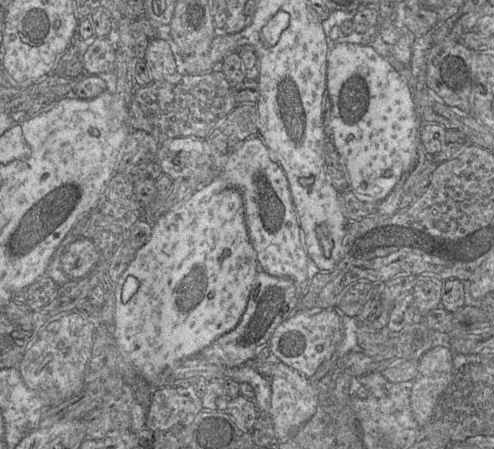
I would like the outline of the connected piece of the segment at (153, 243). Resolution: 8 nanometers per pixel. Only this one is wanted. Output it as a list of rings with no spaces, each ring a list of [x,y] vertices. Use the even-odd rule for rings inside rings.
[[[217,177],[209,184],[200,187],[184,201],[176,204],[153,223],[149,240],[137,249],[134,259],[119,277],[115,290],[113,335],[123,358],[138,371],[145,381],[151,383],[164,370],[178,361],[199,355],[202,349],[237,326],[246,309],[257,274],[258,259],[248,234],[242,195],[237,189],[228,186],[222,178]]]

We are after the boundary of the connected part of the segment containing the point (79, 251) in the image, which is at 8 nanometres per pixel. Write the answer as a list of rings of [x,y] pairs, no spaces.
[[[78,237],[64,250],[61,258],[63,272],[70,280],[87,276],[99,260],[99,250],[91,239]]]

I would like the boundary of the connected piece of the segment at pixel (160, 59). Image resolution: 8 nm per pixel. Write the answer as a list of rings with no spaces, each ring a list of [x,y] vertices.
[[[150,39],[144,58],[153,81],[164,81],[177,73],[176,60],[171,45],[165,39]]]

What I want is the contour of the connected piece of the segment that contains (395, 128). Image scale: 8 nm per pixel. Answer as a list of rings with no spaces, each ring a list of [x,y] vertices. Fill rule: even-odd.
[[[335,43],[327,56],[326,89],[332,100],[331,113],[331,140],[339,152],[348,173],[351,190],[357,198],[364,202],[379,203],[384,200],[396,187],[403,173],[409,167],[414,153],[417,151],[417,140],[421,138],[421,127],[426,124],[420,120],[416,105],[408,84],[401,78],[399,73],[387,59],[380,56],[371,46],[354,43]]]

